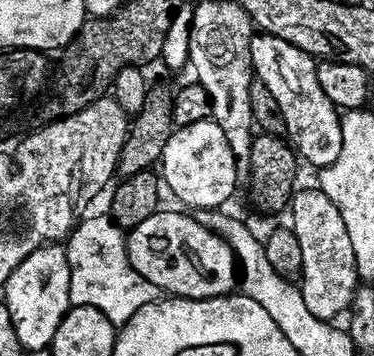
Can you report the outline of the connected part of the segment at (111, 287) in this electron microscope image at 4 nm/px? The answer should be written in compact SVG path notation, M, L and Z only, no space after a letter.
M107 214L81 218L66 239L65 253L70 269L69 302L94 307L118 327L131 319L134 311L161 298L162 290L130 267L125 234Z

